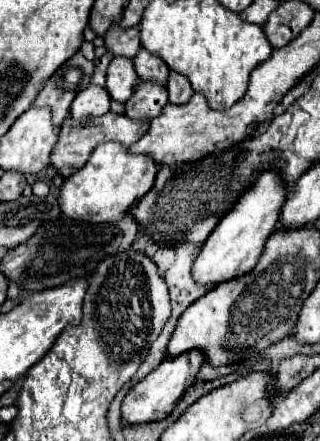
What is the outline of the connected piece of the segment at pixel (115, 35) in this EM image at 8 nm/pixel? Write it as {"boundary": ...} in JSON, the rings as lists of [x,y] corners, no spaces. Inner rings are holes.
{"boundary":[[[112,26],[104,36],[104,44],[106,44],[106,50],[110,50],[114,56],[134,58],[140,50],[140,30],[138,26],[128,30],[120,26]]]}

